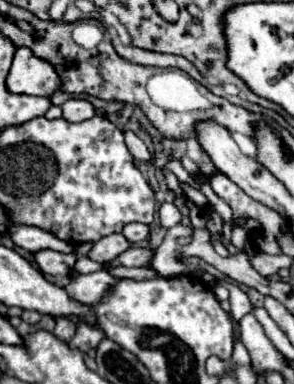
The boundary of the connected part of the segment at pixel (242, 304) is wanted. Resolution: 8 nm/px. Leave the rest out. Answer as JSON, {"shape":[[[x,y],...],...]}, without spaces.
{"shape":[[[215,279],[213,287],[216,285],[222,285],[227,289],[230,289],[230,305],[232,305],[230,315],[232,315],[232,319],[234,319],[236,323],[240,323],[240,319],[242,319],[246,313],[250,313],[250,311],[252,311],[250,299],[246,297],[246,293],[242,293],[242,291],[232,283]]]}

